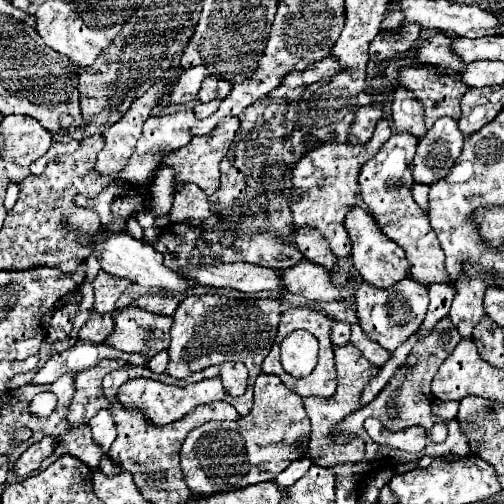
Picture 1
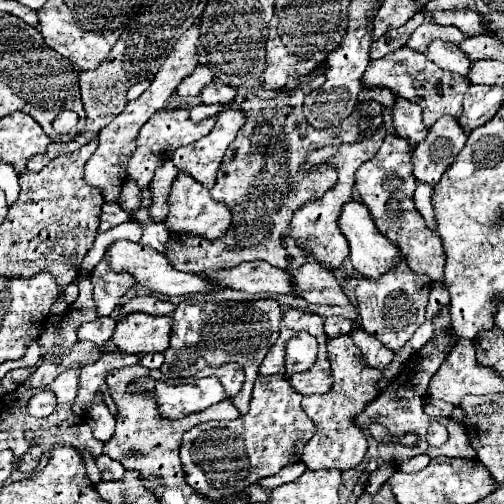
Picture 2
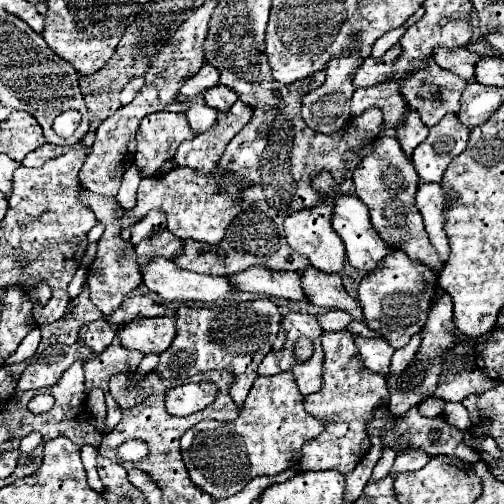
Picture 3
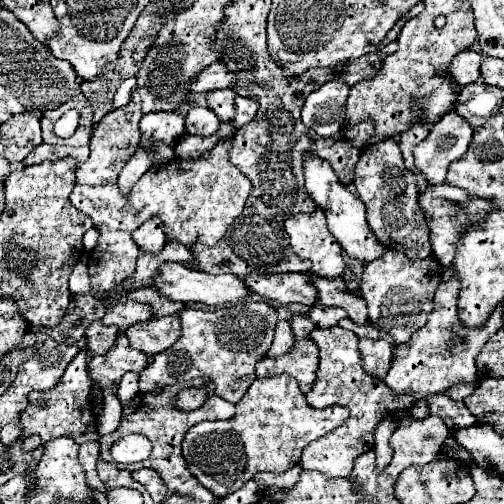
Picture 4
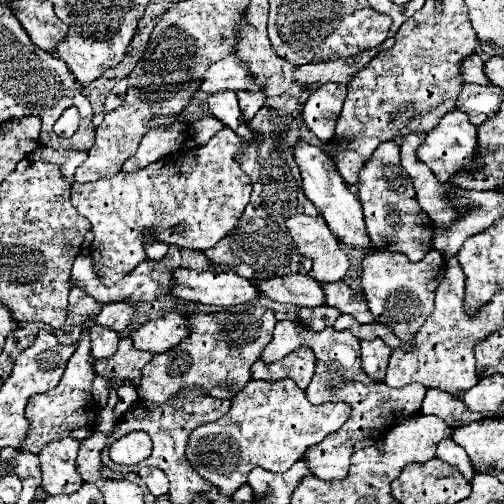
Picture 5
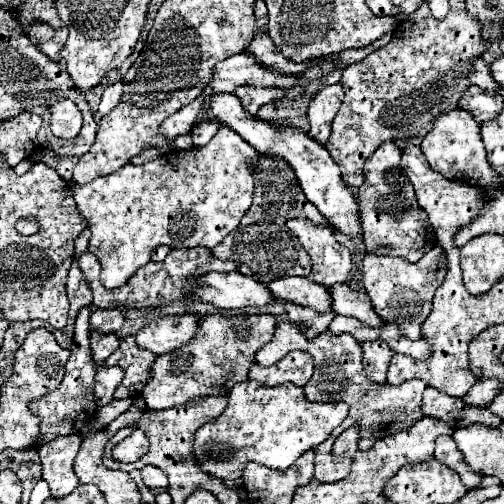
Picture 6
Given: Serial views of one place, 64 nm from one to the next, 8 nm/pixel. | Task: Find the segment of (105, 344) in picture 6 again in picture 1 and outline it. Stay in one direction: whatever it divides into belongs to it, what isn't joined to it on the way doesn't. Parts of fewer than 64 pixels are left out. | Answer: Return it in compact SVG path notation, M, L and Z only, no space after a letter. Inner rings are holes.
M94 312L92 318L80 328L78 338L80 340L90 340L94 344L102 344L102 342L106 342L106 338L108 338L108 334L112 330L114 330L114 318L112 318L112 314L100 316L98 312Z

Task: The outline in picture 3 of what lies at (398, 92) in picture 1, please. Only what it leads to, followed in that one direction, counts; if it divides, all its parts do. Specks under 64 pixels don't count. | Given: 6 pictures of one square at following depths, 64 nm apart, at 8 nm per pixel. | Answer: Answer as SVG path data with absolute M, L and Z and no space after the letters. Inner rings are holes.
M412 110L408 112L408 120L404 120L404 128L400 128L400 132L396 132L396 138L406 154L406 158L412 156L412 150L428 136L428 126L420 120L418 112Z

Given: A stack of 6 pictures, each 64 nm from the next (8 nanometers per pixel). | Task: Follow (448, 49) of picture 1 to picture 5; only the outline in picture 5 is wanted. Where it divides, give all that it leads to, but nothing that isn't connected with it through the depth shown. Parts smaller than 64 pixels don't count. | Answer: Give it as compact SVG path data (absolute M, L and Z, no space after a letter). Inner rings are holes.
M472 54L464 62L462 76L464 76L464 82L472 82L472 84L480 84L480 86L490 86L488 76L484 74L484 62L482 62L482 58L478 54Z

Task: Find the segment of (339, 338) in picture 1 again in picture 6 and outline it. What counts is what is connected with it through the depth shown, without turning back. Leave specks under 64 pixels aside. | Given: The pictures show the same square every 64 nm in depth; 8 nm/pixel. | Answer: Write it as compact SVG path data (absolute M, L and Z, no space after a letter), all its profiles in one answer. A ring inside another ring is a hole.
M282 302L282 304L284 304L284 310L286 310L286 316L288 316L288 322L294 324L296 328L300 328L300 332L308 340L322 334L328 328L328 324L332 322L332 318L336 316L334 312L318 314L318 312L312 312L310 308L302 308L294 302Z

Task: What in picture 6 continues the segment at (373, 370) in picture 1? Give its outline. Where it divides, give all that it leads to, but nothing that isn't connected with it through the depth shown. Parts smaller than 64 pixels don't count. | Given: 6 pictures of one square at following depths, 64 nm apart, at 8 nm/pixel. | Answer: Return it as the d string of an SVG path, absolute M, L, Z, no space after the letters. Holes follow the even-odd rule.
M278 322L276 326L276 334L274 338L262 346L256 352L256 364L260 366L270 366L276 360L282 360L288 352L292 350L304 350L314 358L314 374L308 380L308 384L302 388L304 396L310 402L346 402L350 406L348 416L344 418L342 426L336 428L322 444L318 444L314 448L316 452L316 472L314 478L318 482L338 482L342 478L346 478L346 474L350 472L350 464L352 460L346 458L332 458L330 456L330 448L332 442L336 440L336 436L340 432L344 432L344 428L350 428L352 424L360 424L360 442L358 442L358 450L368 450L372 448L372 444L380 438L384 438L388 432L400 432L410 428L416 420L420 420L424 414L420 410L420 402L422 402L422 392L426 388L424 380L408 380L400 386L390 386L390 384L376 384L372 380L368 380L364 366L362 366L362 344L356 342L350 334L340 334L340 336L332 336L332 332L322 332L320 336L316 336L314 340L306 340L300 330L296 326L292 326L290 322Z

